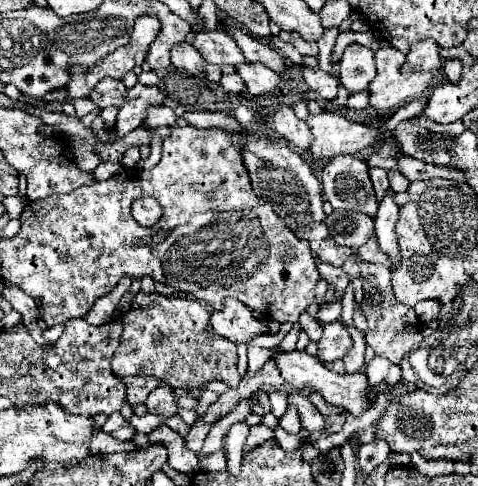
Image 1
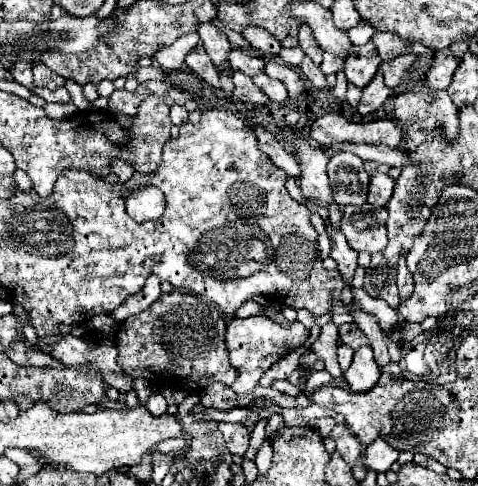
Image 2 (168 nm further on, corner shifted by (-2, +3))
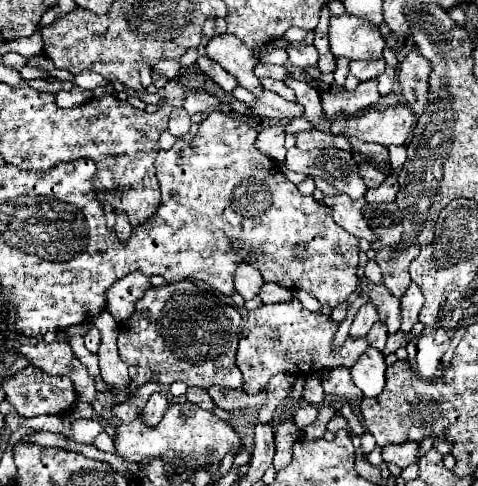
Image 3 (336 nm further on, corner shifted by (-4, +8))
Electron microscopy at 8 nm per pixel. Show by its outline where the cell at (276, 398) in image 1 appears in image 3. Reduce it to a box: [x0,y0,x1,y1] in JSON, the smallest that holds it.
[273,422,299,468]

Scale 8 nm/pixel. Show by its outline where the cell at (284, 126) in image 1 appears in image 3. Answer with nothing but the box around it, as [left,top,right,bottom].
[323,192,375,242]

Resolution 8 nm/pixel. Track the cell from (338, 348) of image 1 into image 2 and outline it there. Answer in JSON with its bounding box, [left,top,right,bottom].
[339,323,369,349]

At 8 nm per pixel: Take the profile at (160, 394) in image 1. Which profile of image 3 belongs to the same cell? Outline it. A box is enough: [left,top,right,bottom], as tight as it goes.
[143,394,169,426]

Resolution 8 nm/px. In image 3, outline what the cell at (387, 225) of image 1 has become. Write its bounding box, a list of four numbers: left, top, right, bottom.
[401,282,423,332]

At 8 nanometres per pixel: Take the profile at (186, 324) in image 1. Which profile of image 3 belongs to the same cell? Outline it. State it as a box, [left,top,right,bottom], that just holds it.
[119,280,243,388]

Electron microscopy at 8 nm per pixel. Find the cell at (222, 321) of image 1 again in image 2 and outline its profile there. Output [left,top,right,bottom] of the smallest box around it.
[227,315,309,395]

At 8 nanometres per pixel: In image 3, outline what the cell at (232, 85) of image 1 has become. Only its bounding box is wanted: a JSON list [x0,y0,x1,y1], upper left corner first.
[249,90,303,120]

